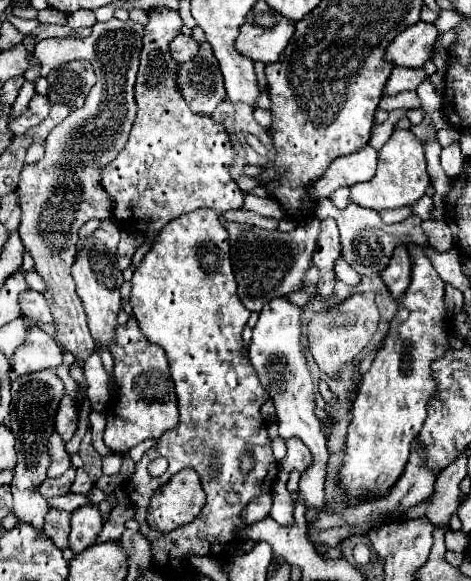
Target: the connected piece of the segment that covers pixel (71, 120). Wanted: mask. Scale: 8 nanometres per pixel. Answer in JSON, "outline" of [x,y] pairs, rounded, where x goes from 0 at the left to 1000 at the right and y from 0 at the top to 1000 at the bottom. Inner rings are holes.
{"outline":[[[234,31],[229,38],[204,38],[195,45],[195,59],[178,69],[102,65],[85,69],[72,83],[72,96],[85,107],[85,131],[166,102],[187,103],[208,131],[208,141],[191,155],[178,182],[149,193],[149,200],[102,231],[106,244],[98,244],[98,269],[76,282],[55,286],[38,317],[47,358],[38,399],[51,427],[76,448],[76,468],[102,489],[93,513],[102,516],[115,544],[115,585],[136,606],[153,606],[161,620],[174,623],[200,606],[204,589],[187,571],[183,537],[161,506],[149,458],[161,448],[166,396],[195,375],[221,379],[238,372],[238,348],[212,320],[212,296],[221,282],[234,282],[263,255],[280,207],[289,203],[285,145],[301,90],[301,55],[301,41]],[[110,337],[115,355],[102,355]]]}

